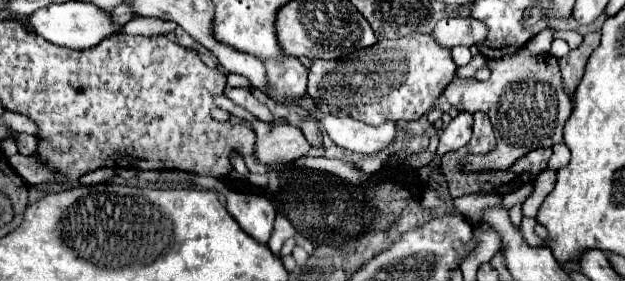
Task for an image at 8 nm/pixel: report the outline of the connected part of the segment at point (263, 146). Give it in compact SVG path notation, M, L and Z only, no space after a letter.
M217 96L215 98L217 106L221 110L233 112L235 116L240 117L251 123L256 134L255 158L261 164L273 166L273 164L289 164L297 158L301 158L311 146L305 140L303 132L297 126L291 124L263 124L259 122L250 112L235 106L227 96Z

